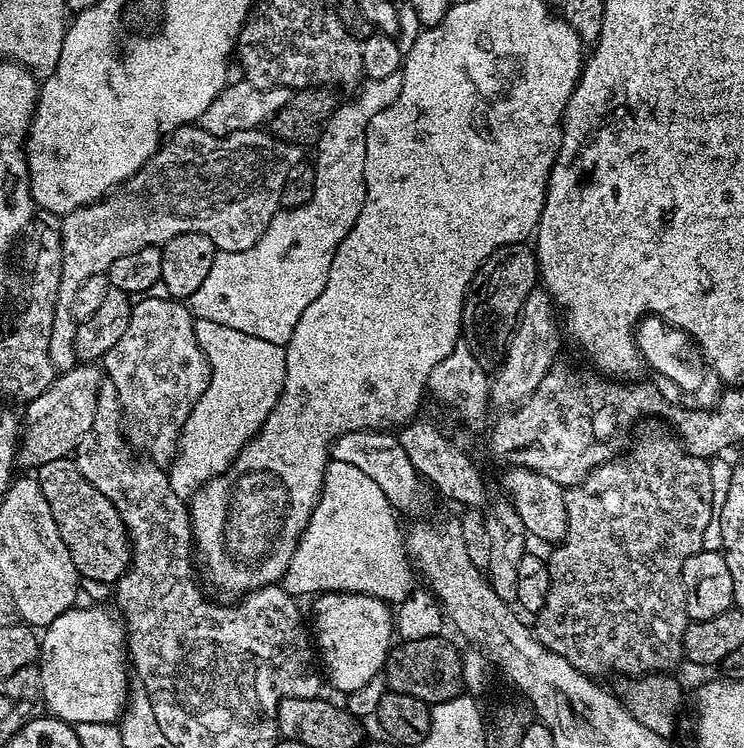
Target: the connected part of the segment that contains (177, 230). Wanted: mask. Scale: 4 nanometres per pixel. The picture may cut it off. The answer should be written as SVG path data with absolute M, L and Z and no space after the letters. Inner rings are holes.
M185 126L177 128L167 140L161 144L160 148L143 164L126 183L121 184L119 188L108 193L102 200L97 200L94 204L87 204L81 208L75 208L67 216L63 217L60 222L60 237L62 238L62 282L58 285L58 306L54 306L54 326L50 329L50 362L54 362L57 373L70 370L78 362L76 359L76 351L74 350L74 334L76 333L76 319L74 314L70 314L70 302L74 302L74 294L78 294L78 286L82 286L82 282L86 282L86 278L91 276L102 276L107 273L110 266L114 266L114 262L118 262L118 258L122 258L126 254L134 254L134 250L142 250L153 246L163 246L168 240L172 240L178 234L186 234L187 232L201 232L206 234L206 238L210 238L210 242L216 244L217 249L221 252L237 252L238 250L250 250L250 246L254 246L254 242L258 242L258 238L262 238L262 234L266 230L266 226L270 226L270 222L281 211L280 195L284 192L284 187L288 184L288 175L292 172L292 167L300 160L301 145L288 144L285 140L278 140L268 130L253 130L251 132L235 132L229 136L215 136L206 131L205 128L199 126Z

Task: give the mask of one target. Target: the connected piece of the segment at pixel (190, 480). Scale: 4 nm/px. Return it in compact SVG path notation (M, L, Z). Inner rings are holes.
M196 320L195 325L196 341L208 357L212 373L202 398L198 398L194 410L190 410L190 418L186 418L176 454L166 468L174 494L185 498L232 465L232 459L266 422L286 378L286 358L281 345L262 342L262 338L230 330L230 326L218 326L218 322Z

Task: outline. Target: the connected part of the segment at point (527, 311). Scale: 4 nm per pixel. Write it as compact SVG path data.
M535 288L527 296L523 304L523 310L517 320L516 331L508 339L508 343L502 353L500 369L496 376L490 380L490 404L496 410L511 410L527 400L528 395L535 390L538 382L546 378L546 374L553 367L554 346L550 342L558 322L554 320L556 308L550 295L542 288Z

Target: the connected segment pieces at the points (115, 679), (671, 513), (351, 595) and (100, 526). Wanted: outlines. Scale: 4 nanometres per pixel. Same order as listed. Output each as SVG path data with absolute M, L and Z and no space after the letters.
M73 606L58 614L58 618L43 629L38 644L42 704L54 716L67 714L111 724L128 703L130 656L126 651L126 629L104 608L80 607Z
M650 422L644 433L636 440L636 445L623 454L607 460L602 466L590 470L586 478L582 478L577 484L571 485L565 491L566 502L566 534L559 544L551 549L546 556L548 565L548 589L546 590L546 602L542 610L535 613L534 631L536 640L542 642L544 648L548 648L554 654L566 658L580 672L587 676L600 678L603 672L621 672L624 678L637 676L651 676L653 674L668 674L673 671L676 663L684 660L684 635L690 623L686 610L686 594L682 586L682 566L686 558L698 554L705 547L704 535L708 527L714 524L714 501L712 498L712 479L710 478L711 463L703 456L690 454L679 439L674 435L671 427L660 422Z
M321 592L311 604L316 611L314 644L327 683L329 680L341 694L347 694L381 675L388 651L394 647L393 609L378 597L361 592Z
M65 458L46 462L34 472L38 486L42 486L42 494L46 494L46 503L50 506L50 514L54 514L54 522L58 522L58 534L62 534L62 542L66 542L66 550L70 550L70 558L74 562L77 573L85 581L93 580L96 584L115 585L117 580L124 577L124 572L132 563L132 544L128 541L128 531L118 514L114 510L114 502L102 494L78 470L75 459Z

